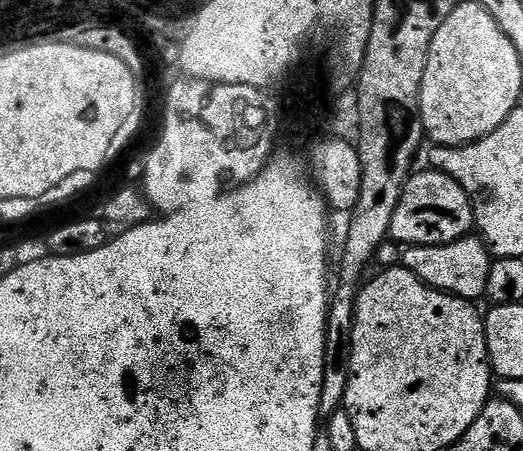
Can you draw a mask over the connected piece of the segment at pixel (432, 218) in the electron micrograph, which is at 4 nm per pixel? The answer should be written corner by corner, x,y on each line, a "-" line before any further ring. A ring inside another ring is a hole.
415,171
406,181
396,214
392,214
389,239
395,240
398,246
440,246
456,242
475,231
474,207
464,186
443,172
425,171

